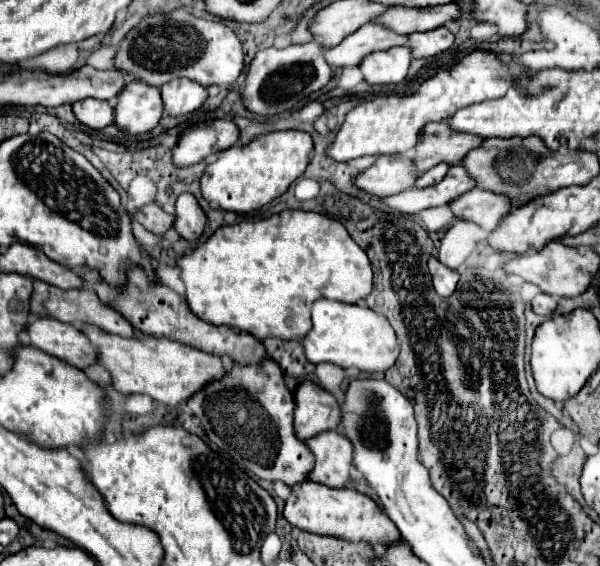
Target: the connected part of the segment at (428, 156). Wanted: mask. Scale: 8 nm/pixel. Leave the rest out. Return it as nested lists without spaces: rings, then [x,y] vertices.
[[[432,122],[424,128],[422,136],[420,136],[420,142],[416,146],[416,168],[418,172],[426,172],[430,168],[434,168],[436,164],[448,164],[448,166],[454,166],[458,162],[464,160],[464,156],[472,150],[472,148],[478,148],[484,140],[480,140],[480,136],[468,136],[466,132],[452,132],[452,128],[448,128],[448,122]]]

